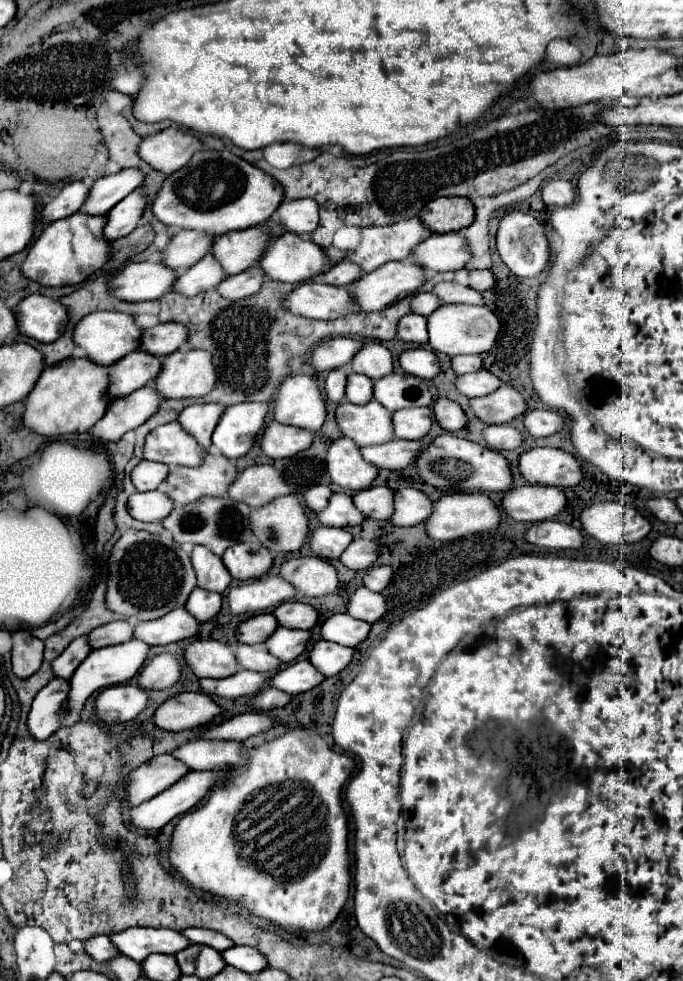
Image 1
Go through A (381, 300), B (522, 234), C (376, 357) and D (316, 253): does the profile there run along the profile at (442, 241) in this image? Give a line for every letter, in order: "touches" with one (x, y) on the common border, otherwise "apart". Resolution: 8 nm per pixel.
A: touches (419, 265)
B: apart
C: apart
D: apart

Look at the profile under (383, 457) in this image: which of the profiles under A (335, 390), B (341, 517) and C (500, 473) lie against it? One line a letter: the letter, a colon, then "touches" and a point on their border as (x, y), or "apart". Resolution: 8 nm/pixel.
A: apart
B: apart
C: touches (417, 455)

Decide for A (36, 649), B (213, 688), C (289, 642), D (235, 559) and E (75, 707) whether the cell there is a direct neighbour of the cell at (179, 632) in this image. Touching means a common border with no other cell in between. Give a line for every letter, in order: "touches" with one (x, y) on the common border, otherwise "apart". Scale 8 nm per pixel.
A: apart
B: apart
C: apart
D: apart
E: touches (142, 640)

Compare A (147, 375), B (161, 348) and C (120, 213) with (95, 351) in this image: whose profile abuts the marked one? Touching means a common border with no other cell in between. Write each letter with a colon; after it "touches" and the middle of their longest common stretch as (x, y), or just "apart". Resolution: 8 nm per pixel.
A: touches (121, 357)
B: touches (139, 339)
C: apart

